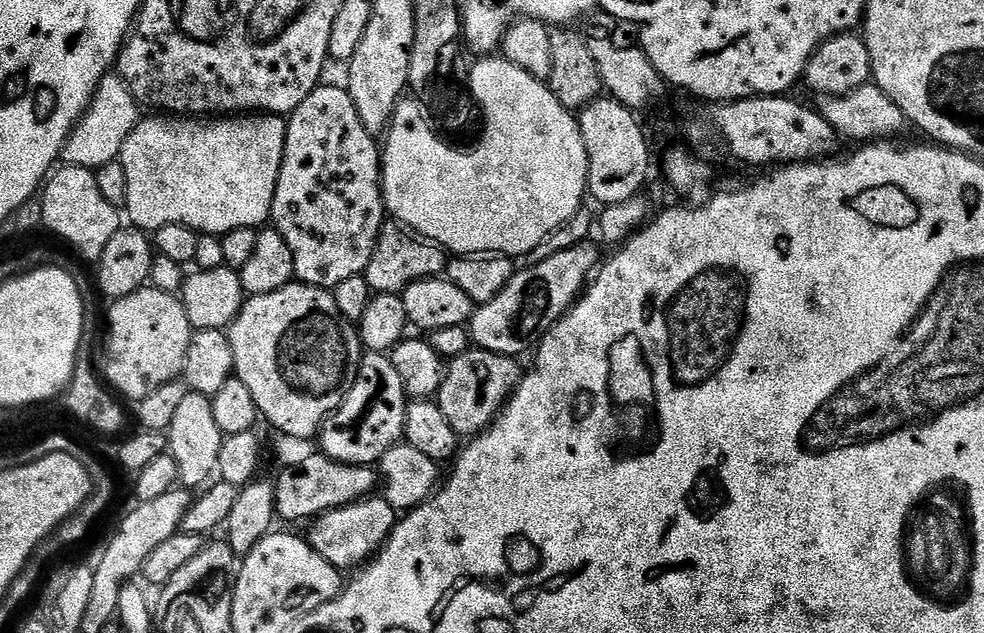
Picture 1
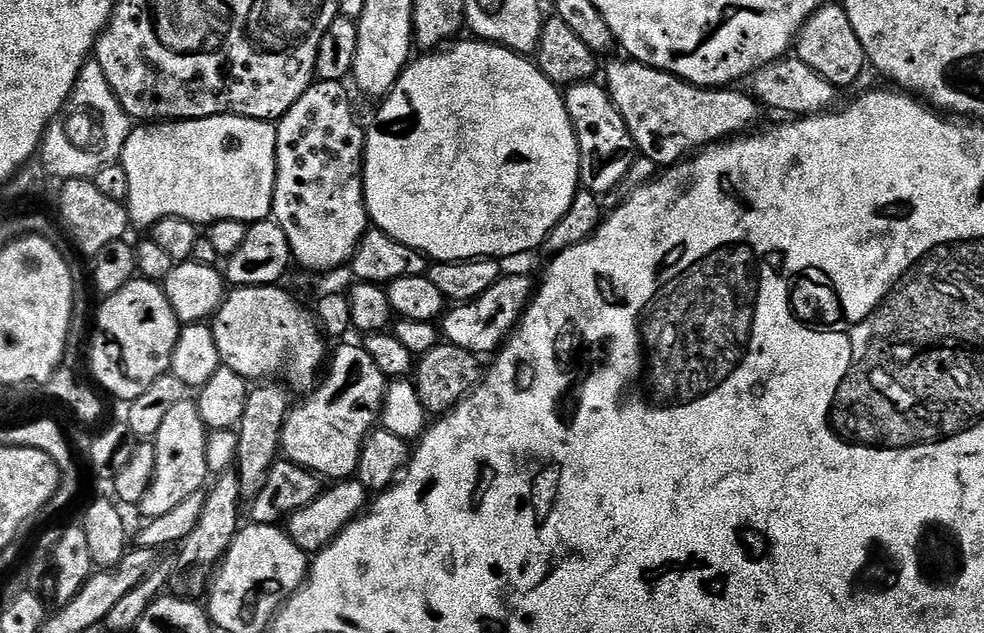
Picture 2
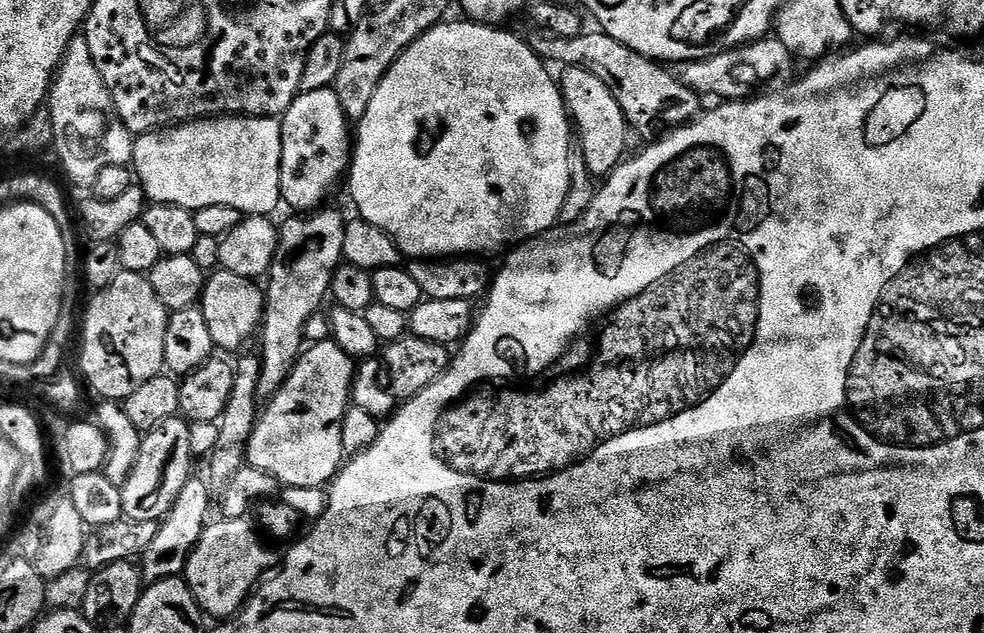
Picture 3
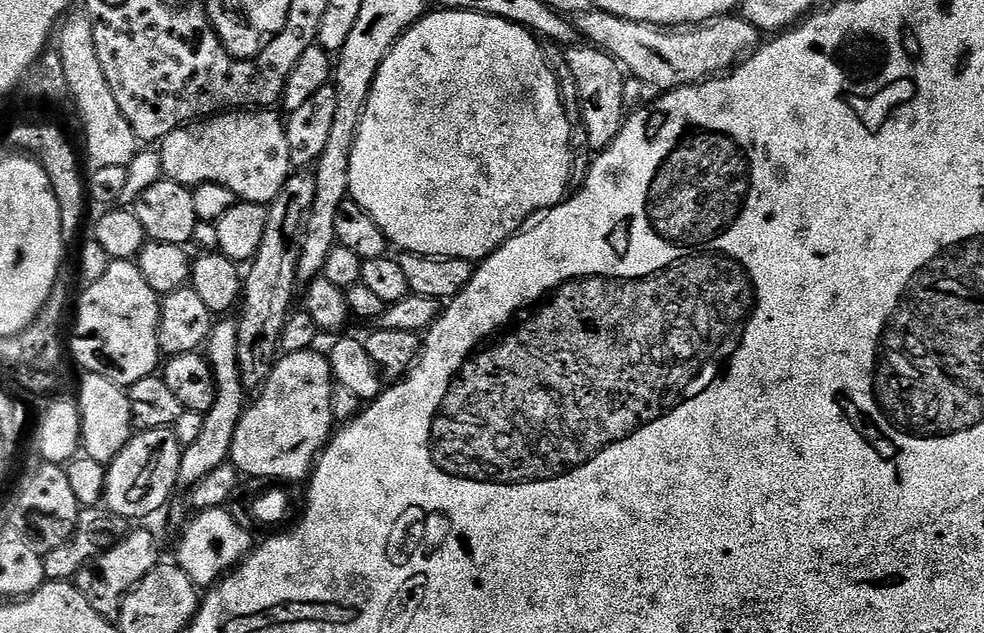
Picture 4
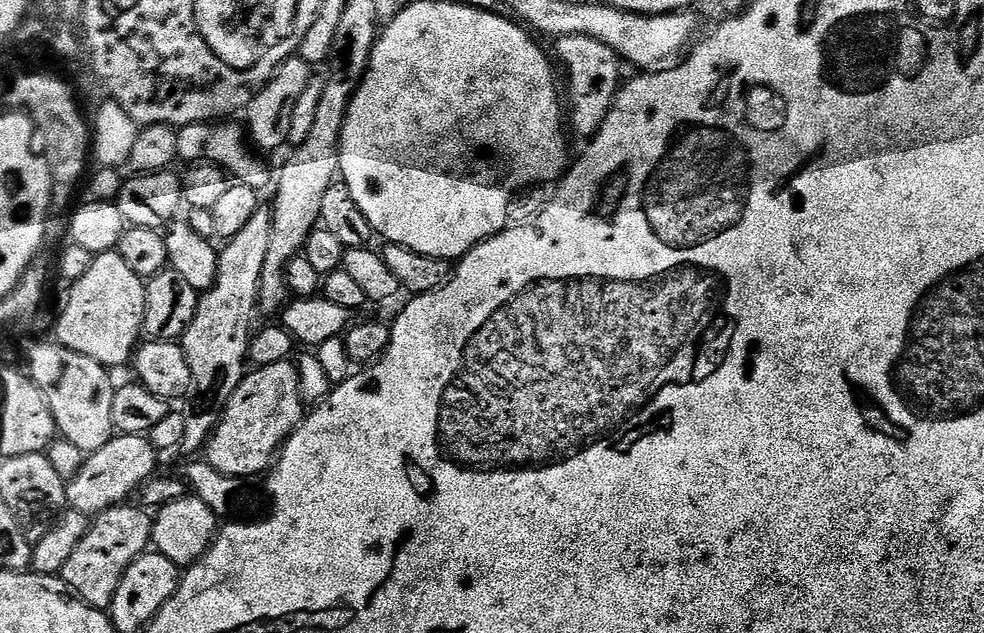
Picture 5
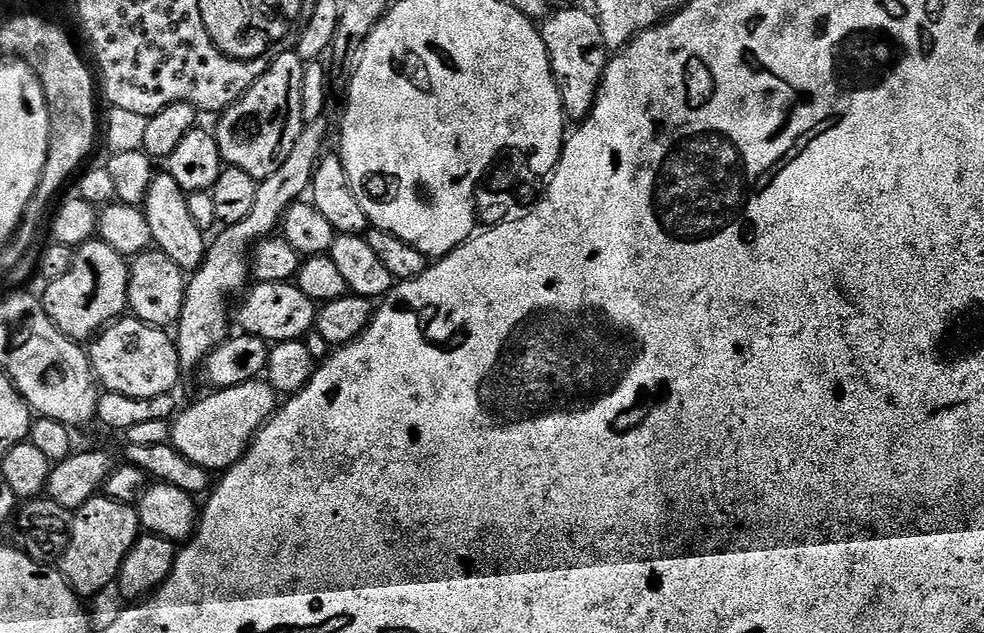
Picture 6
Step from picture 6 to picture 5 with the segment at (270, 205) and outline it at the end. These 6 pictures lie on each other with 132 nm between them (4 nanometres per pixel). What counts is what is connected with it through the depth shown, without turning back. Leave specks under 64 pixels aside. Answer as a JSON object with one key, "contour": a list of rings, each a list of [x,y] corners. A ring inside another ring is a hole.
{"contour":[[[262,206],[258,210],[254,210],[254,215],[251,216],[250,222],[246,222],[246,226],[242,226],[242,230],[238,230],[238,234],[234,234],[226,241],[218,252],[218,274],[216,280],[212,283],[212,287],[207,292],[203,293],[196,301],[196,313],[194,318],[190,322],[190,326],[183,334],[182,347],[186,354],[186,362],[190,362],[190,372],[192,374],[192,387],[196,393],[191,397],[192,405],[189,406],[188,410],[183,413],[185,418],[185,438],[182,443],[183,450],[188,451],[188,454],[196,454],[196,452],[207,445],[208,439],[212,437],[212,431],[216,429],[220,424],[220,417],[223,416],[226,406],[230,402],[230,398],[234,394],[234,390],[238,390],[238,386],[243,382],[246,375],[246,367],[244,368],[244,360],[246,364],[246,357],[250,352],[250,337],[253,335],[254,327],[252,328],[252,315],[257,315],[258,312],[258,290],[260,289],[260,279],[262,278],[262,262],[266,260],[266,249],[270,246],[270,226],[272,225],[272,209],[268,206]]]}

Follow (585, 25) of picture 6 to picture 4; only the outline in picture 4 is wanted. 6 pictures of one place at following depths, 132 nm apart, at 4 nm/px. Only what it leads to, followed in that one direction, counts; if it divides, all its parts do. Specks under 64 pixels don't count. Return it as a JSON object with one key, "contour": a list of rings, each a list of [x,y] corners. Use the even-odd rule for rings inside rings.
{"contour":[[[572,46],[565,51],[569,70],[577,83],[577,98],[580,101],[582,131],[588,139],[588,148],[599,154],[614,142],[626,119],[624,108],[625,73],[613,56],[595,46]]]}

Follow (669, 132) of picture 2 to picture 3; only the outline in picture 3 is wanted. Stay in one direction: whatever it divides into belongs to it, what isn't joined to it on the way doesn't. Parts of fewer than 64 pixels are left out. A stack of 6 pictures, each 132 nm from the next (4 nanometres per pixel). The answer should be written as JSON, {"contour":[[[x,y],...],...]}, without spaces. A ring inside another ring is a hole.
{"contour":[[[536,30],[533,31],[533,36],[529,35],[527,37],[527,42],[534,49],[537,56],[545,62],[551,62],[553,65],[556,63],[560,64],[559,66],[567,66],[569,68],[589,68],[598,78],[602,78],[602,82],[606,82],[606,86],[610,86],[614,98],[618,98],[618,106],[622,106],[622,114],[628,120],[629,129],[635,135],[637,132],[640,136],[656,138],[673,128],[679,128],[695,121],[702,111],[702,105],[700,105],[702,97],[699,92],[690,90],[690,86],[686,86],[681,82],[679,75],[672,73],[671,76],[664,69],[667,67],[661,66],[657,61],[647,60],[642,54],[622,46],[622,42],[610,38],[603,30],[595,31],[588,30],[574,38],[562,38],[561,36],[552,36],[548,32]]]}

